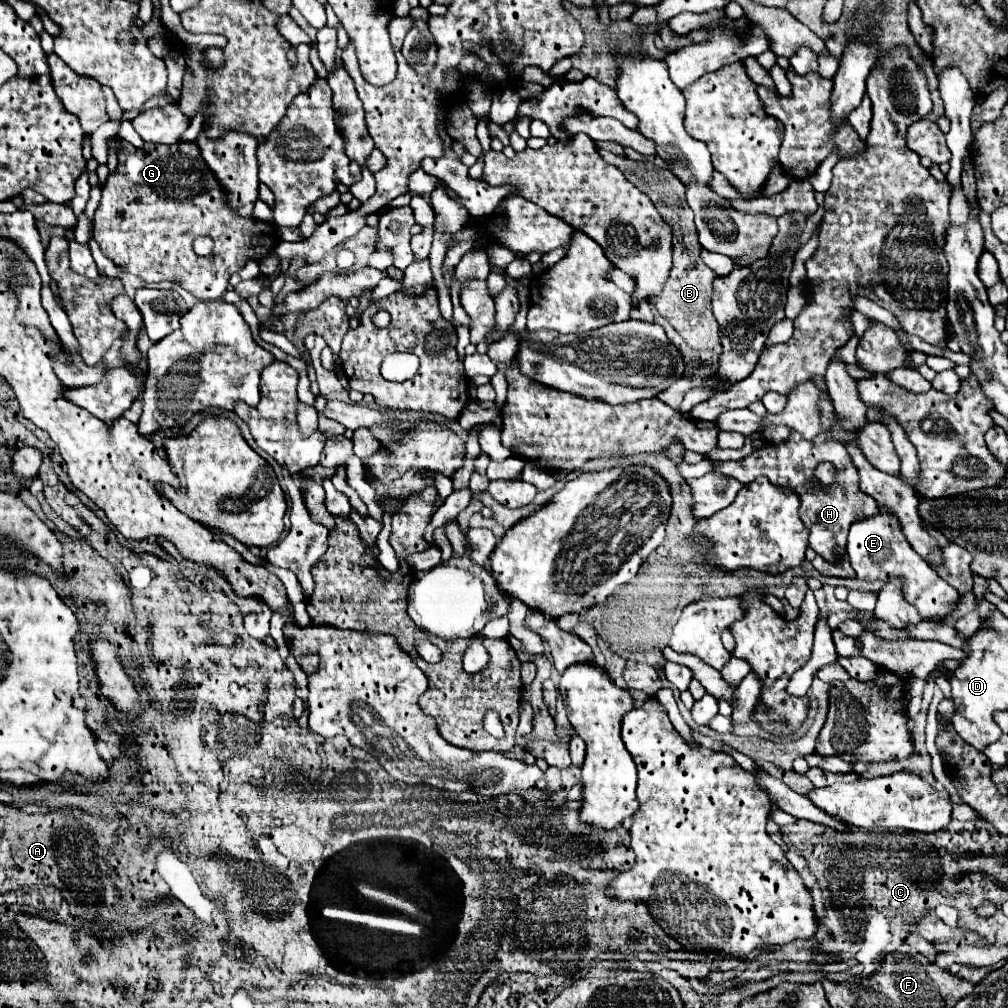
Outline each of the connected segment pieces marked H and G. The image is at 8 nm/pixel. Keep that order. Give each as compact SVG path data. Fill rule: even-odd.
M790 430L786 442L766 442L762 448L756 448L738 462L718 462L714 466L714 472L736 478L742 484L752 482L756 476L766 476L774 486L790 488L796 492L800 496L798 516L810 530L810 548L814 548L814 552L826 562L838 562L844 556L848 528L858 522L858 518L864 518L866 514L878 514L876 502L858 488L858 472L854 470L844 444L830 436L804 440L798 432ZM822 462L830 462L836 470L832 484L822 484L814 476L816 466Z
M122 142L122 150L118 154L118 168L108 176L106 186L102 188L102 200L94 216L94 238L98 240L102 252L126 272L142 278L148 284L158 282L174 282L188 290L198 300L218 300L226 288L228 280L234 272L238 272L254 254L268 252L268 244L264 244L264 236L272 236L272 248L280 242L278 232L272 224L262 220L246 220L240 218L224 200L224 192L214 178L214 174L204 164L200 150L194 142L178 142L174 146L158 146L144 144L144 148L134 148L128 142ZM198 236L210 236L214 240L214 250L210 256L196 256L192 250L192 242Z

